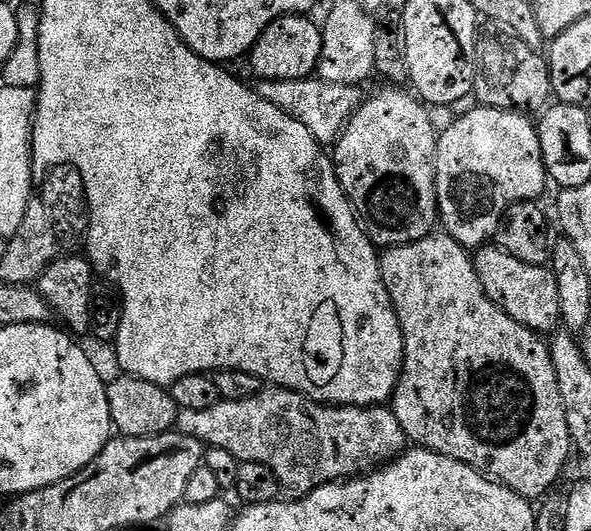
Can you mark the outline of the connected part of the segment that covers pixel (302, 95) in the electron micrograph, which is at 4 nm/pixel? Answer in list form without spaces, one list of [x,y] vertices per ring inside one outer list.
[[[320,78],[307,80],[262,80],[256,85],[255,91],[271,106],[283,110],[295,122],[303,122],[307,130],[323,146],[336,144],[342,130],[349,119],[357,113],[363,99],[362,89],[351,85],[335,85]]]

